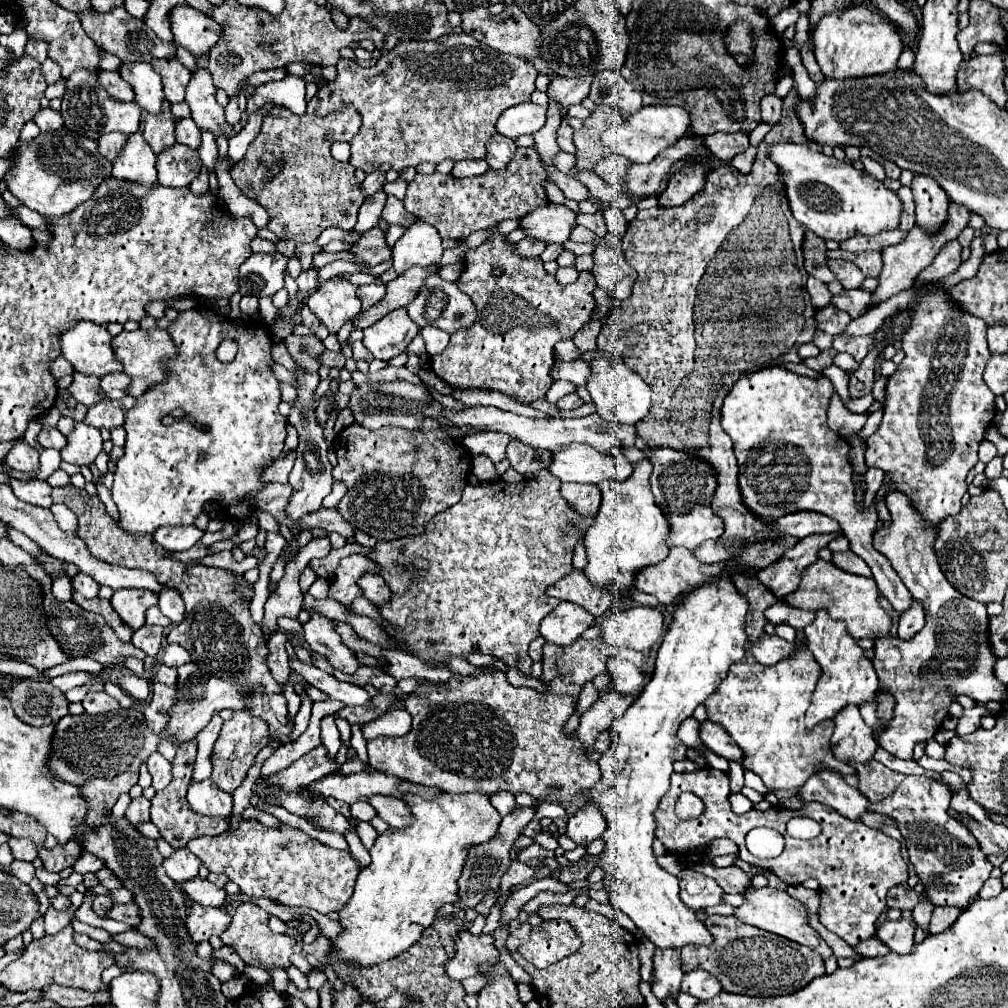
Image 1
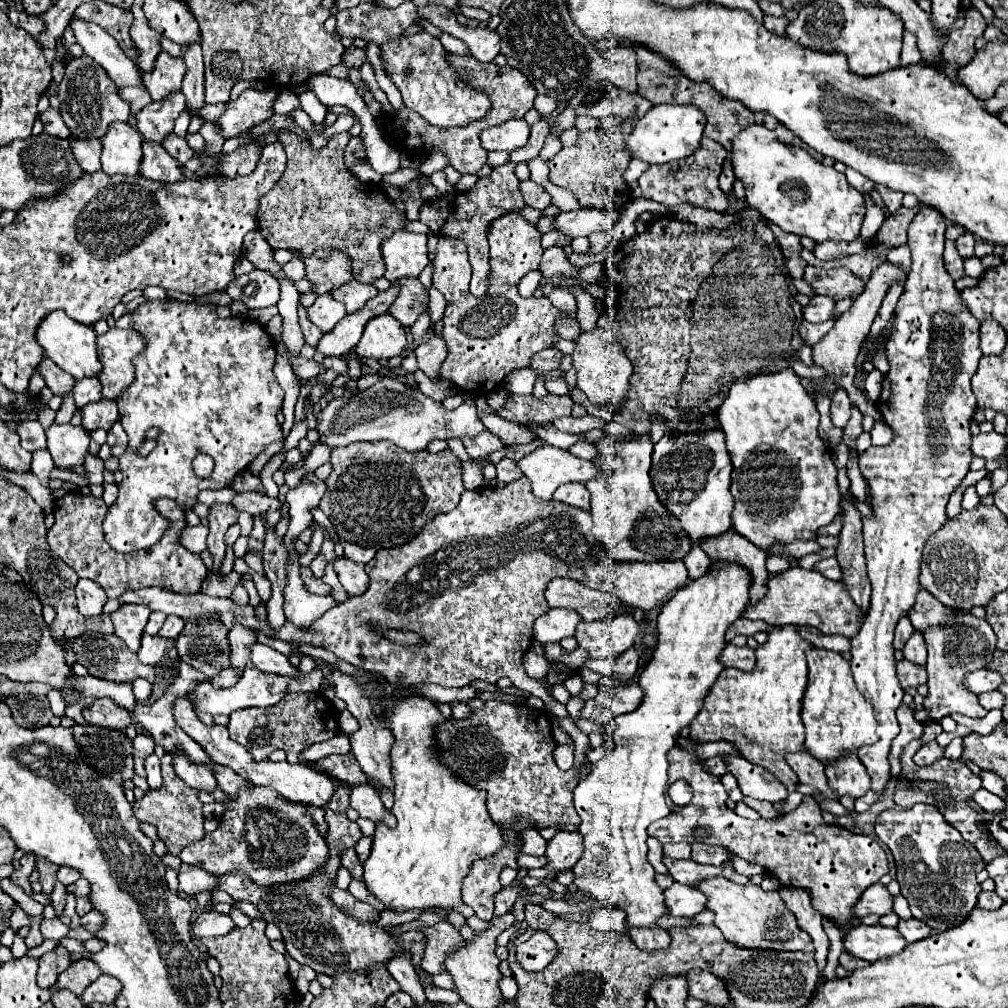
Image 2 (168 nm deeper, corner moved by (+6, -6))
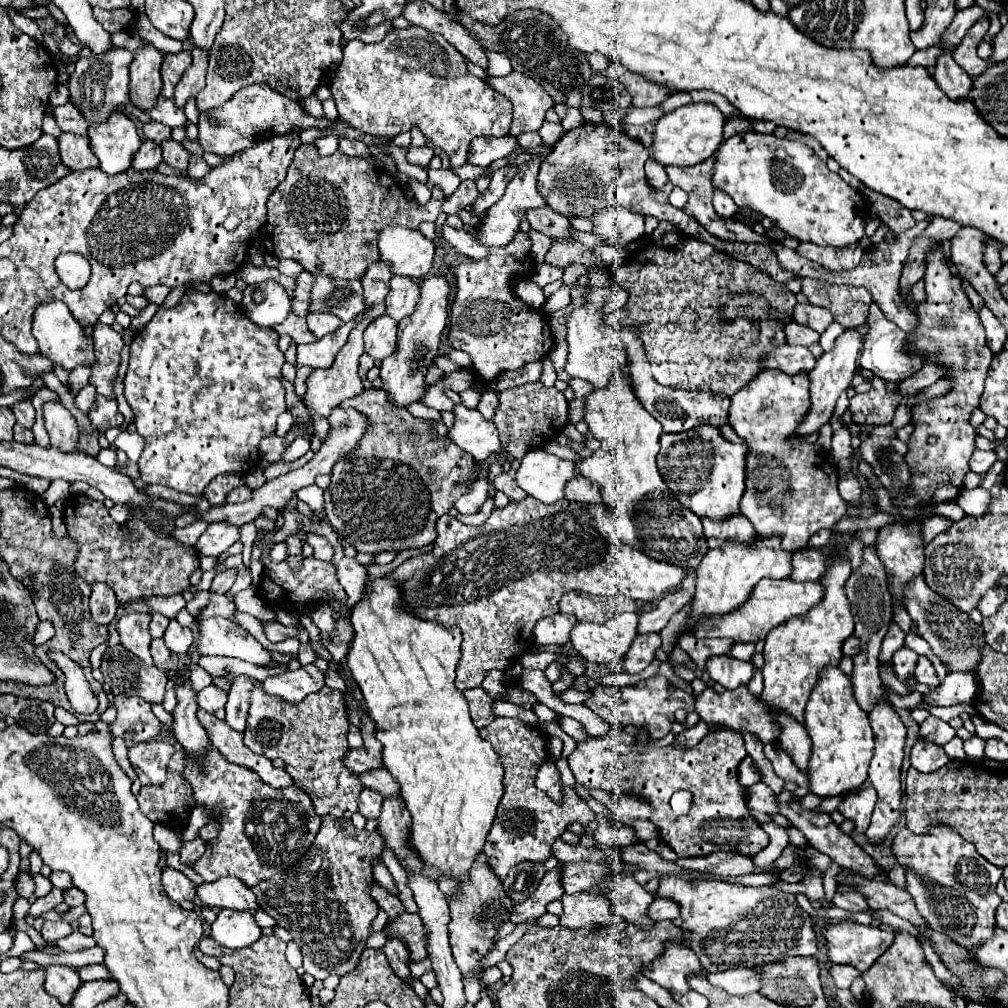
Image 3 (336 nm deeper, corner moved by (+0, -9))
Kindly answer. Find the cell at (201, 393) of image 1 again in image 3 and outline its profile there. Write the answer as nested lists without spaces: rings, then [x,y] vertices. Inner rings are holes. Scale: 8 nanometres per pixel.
[[[189,292],[181,298],[181,302],[171,308],[165,310],[163,306],[159,306],[157,314],[153,316],[153,320],[135,334],[135,340],[131,344],[131,364],[125,376],[125,396],[129,406],[133,408],[133,422],[137,426],[137,434],[145,438],[145,450],[141,454],[139,460],[139,470],[141,470],[141,478],[147,484],[161,484],[161,486],[169,486],[175,488],[179,492],[185,494],[193,494],[193,496],[201,496],[203,488],[217,476],[217,474],[225,474],[225,472],[247,472],[249,468],[253,468],[259,462],[259,442],[265,436],[275,434],[275,424],[277,424],[277,416],[285,412],[285,388],[279,380],[281,376],[281,366],[285,362],[283,352],[277,348],[277,332],[275,330],[265,330],[255,326],[245,312],[241,310],[239,304],[235,304],[231,298],[227,298],[225,294],[217,294],[217,292]]]

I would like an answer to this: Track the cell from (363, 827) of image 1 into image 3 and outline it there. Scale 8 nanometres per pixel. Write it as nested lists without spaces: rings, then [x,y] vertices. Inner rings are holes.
[[[381,862],[375,864],[375,882],[377,882],[379,886],[383,886],[387,892],[399,896],[399,890],[397,890],[397,886],[395,886],[395,882],[393,882],[393,878],[391,878],[387,866],[381,864]]]

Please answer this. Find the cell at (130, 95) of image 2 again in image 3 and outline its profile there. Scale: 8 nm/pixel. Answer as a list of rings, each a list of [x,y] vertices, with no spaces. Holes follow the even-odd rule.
[[[159,96],[155,108],[149,110],[147,114],[149,114],[155,122],[161,122],[161,124],[165,124],[165,126],[169,126],[169,128],[185,126],[185,122],[187,122],[187,116],[185,116],[183,108],[175,106],[173,98],[161,98],[161,96]]]

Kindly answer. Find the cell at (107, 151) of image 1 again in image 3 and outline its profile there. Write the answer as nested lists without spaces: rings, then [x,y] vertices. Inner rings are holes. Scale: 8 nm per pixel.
[[[61,132],[57,136],[57,144],[59,144],[61,162],[69,170],[85,170],[85,168],[99,166],[97,156],[89,150],[89,138],[87,136],[75,136],[71,132]]]

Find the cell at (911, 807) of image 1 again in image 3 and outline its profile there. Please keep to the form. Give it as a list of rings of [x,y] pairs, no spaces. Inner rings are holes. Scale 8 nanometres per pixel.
[[[943,824],[933,826],[931,834],[927,834],[927,836],[915,836],[911,830],[903,828],[893,840],[893,852],[895,852],[895,858],[907,868],[905,890],[913,896],[917,910],[921,912],[921,916],[929,922],[929,926],[933,930],[943,932],[953,942],[957,942],[959,946],[965,946],[965,948],[981,946],[981,942],[985,942],[987,938],[993,936],[995,910],[1001,904],[1001,898],[997,896],[995,886],[1001,880],[1003,870],[999,866],[993,866],[991,862],[987,862],[981,854],[977,854],[977,850],[975,850],[975,846],[971,846],[971,842],[967,842],[953,828],[943,826]]]

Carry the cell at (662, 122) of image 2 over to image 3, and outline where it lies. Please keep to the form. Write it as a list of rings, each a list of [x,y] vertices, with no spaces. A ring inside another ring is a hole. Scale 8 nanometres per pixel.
[[[697,102],[681,106],[669,114],[665,114],[655,124],[655,140],[653,140],[653,158],[663,166],[695,166],[709,156],[715,154],[723,140],[725,116],[711,102]]]

